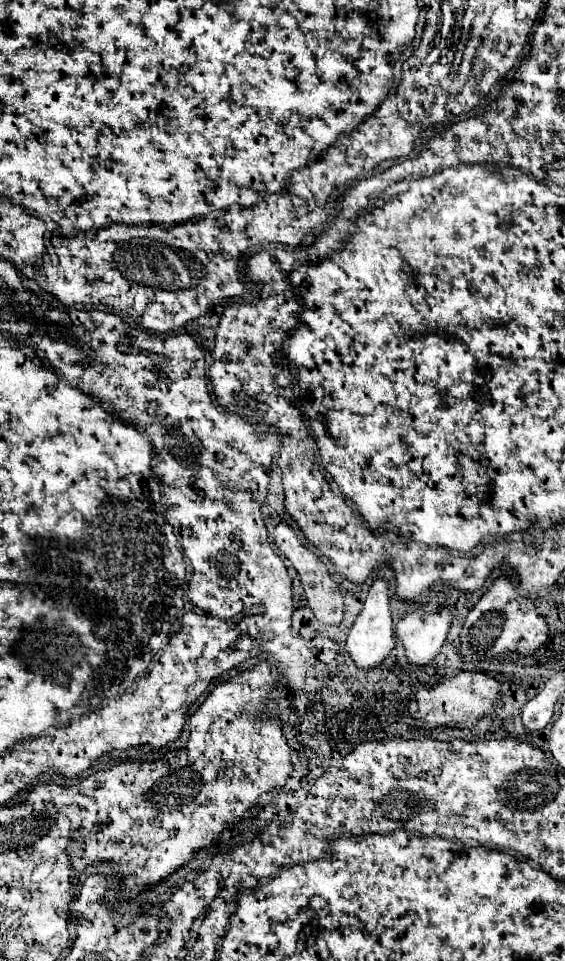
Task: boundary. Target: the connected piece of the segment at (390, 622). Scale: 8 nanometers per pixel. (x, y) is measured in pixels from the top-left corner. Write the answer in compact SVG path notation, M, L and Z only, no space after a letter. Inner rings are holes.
M374 579L368 599L364 603L364 609L356 617L348 639L346 639L346 649L352 655L354 663L362 669L372 669L378 667L380 661L394 649L398 643L398 637L394 633L394 619L392 619L392 607L390 607L390 595L388 595L388 583L384 579Z

